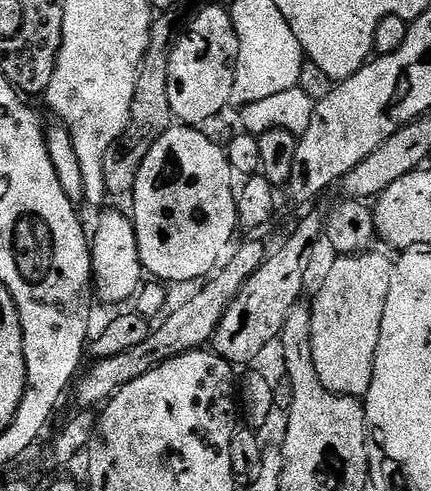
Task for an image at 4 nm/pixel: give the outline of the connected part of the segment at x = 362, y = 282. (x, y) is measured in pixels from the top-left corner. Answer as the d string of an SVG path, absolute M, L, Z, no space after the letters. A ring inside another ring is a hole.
M360 251L354 255L336 256L323 286L315 293L315 302L309 305L315 374L324 388L330 393L338 393L341 397L362 398L371 382L371 364L375 358L375 347L379 338L379 323L385 305L389 272L389 261L381 254L371 252Z

